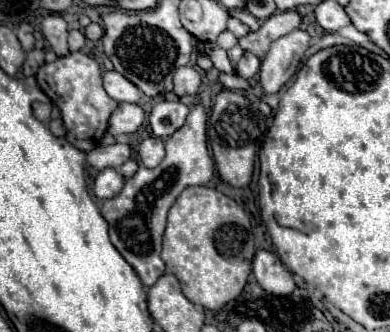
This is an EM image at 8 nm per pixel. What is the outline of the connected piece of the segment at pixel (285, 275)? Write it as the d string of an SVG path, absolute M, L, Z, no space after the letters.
M258 251L254 255L252 271L264 291L274 295L290 295L296 289L292 273L284 267L280 257L272 251Z

